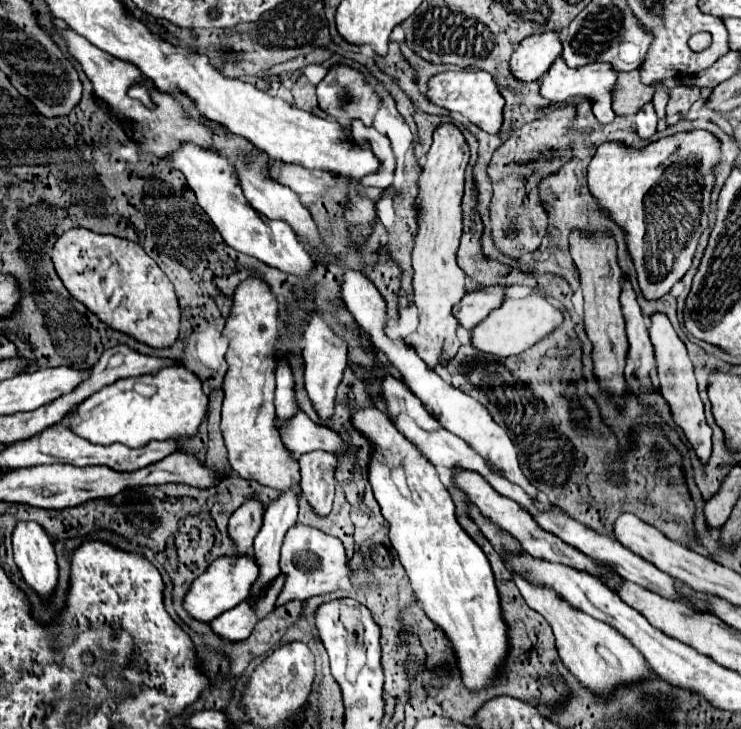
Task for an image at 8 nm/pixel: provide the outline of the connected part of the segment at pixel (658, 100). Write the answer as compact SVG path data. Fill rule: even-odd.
M654 82L654 88L656 88L656 94L654 94L652 102L654 102L654 110L656 110L658 120L662 120L666 116L664 110L666 110L666 104L668 104L668 92L660 86L660 82Z

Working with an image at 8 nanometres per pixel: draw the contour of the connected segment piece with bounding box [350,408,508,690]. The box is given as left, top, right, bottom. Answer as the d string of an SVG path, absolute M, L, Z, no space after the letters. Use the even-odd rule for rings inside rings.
M378 408L358 410L350 416L350 424L372 446L368 480L382 508L382 516L390 524L390 544L400 556L418 604L450 638L464 684L472 690L490 686L504 664L504 656L508 656L508 628L502 620L500 598L488 558L458 524L452 498L440 482L436 468L416 452L410 440L404 440L396 432L396 426L384 412ZM396 468L404 470L408 492L402 492L394 484L392 472Z

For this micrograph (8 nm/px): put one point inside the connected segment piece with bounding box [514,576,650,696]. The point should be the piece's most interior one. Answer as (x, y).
(599, 657)

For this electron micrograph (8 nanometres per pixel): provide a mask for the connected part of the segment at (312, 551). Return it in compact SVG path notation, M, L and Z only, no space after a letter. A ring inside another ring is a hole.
M294 524L286 532L280 551L280 568L286 580L276 600L276 606L282 606L290 600L306 602L312 596L324 596L328 592L342 588L342 582L350 578L350 566L346 562L346 552L340 540L304 524Z

